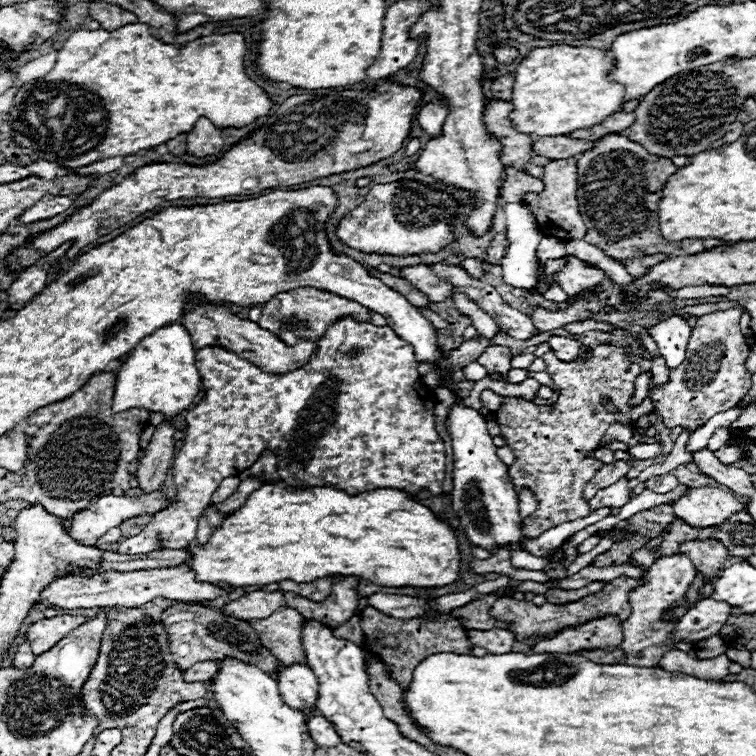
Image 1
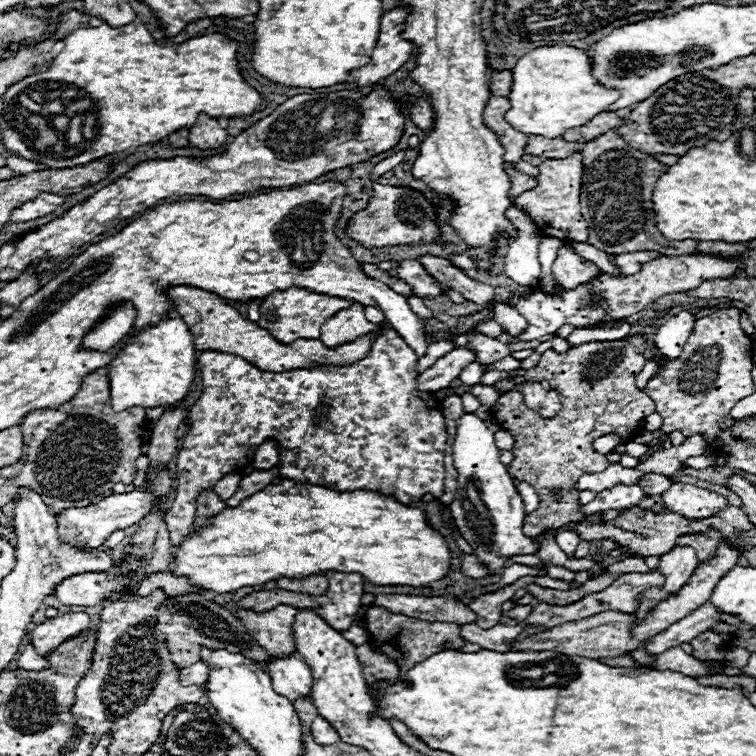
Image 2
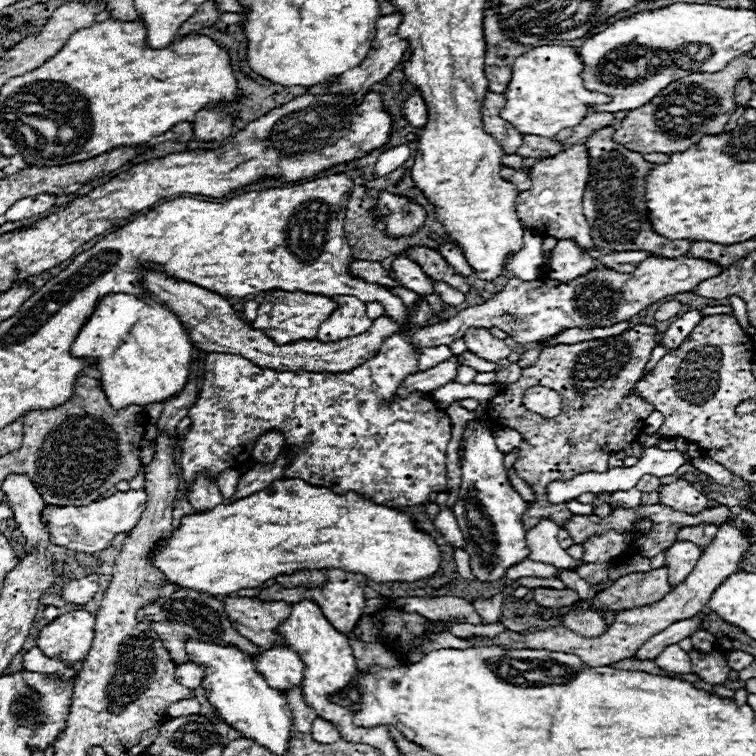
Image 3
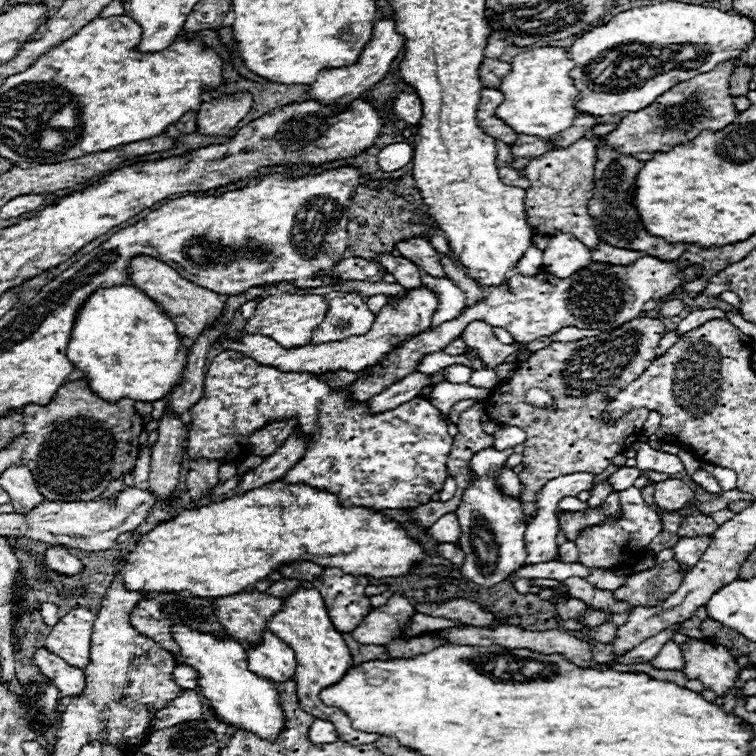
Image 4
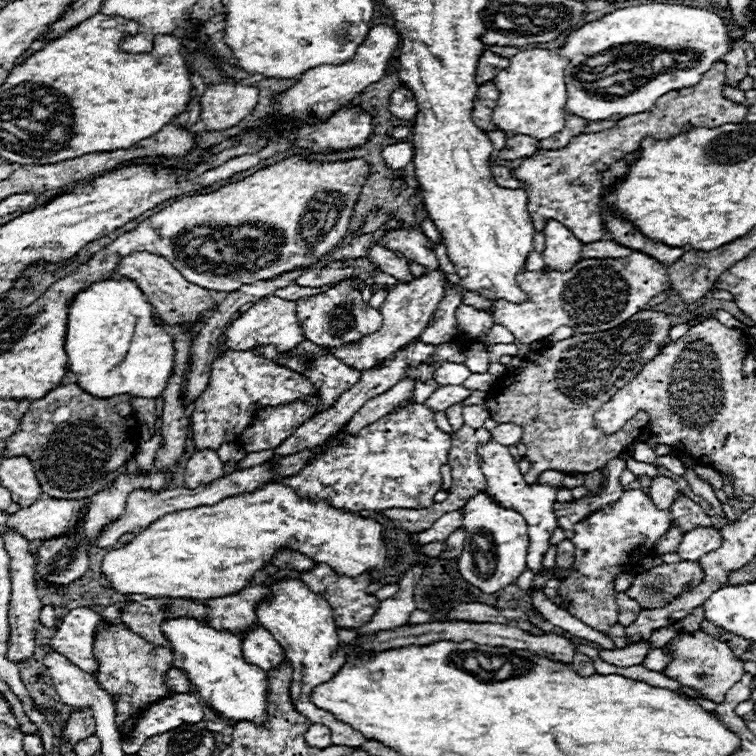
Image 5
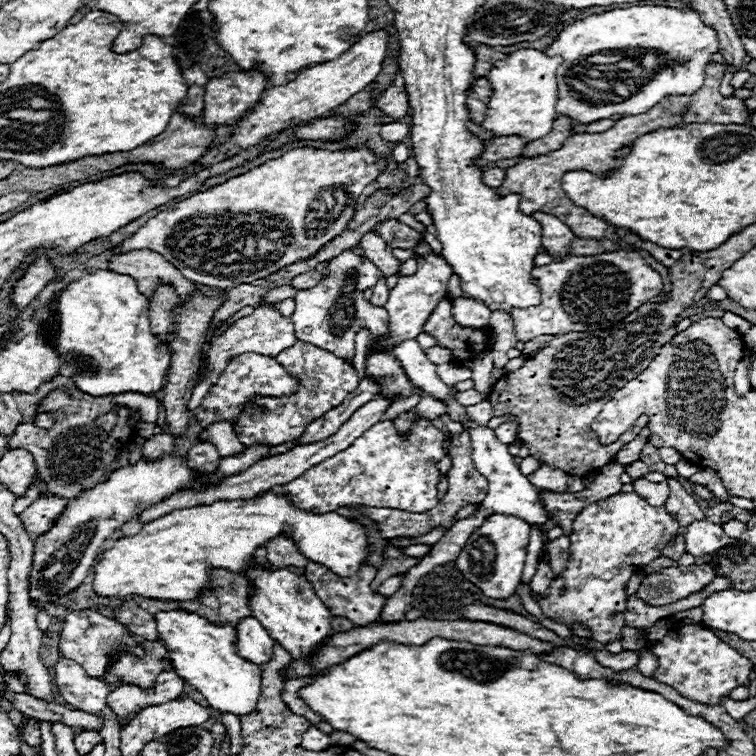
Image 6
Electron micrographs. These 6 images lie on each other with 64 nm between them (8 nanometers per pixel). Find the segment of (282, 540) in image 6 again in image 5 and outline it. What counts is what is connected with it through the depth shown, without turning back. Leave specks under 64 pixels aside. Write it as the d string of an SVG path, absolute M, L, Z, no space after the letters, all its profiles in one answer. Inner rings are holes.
M278 552L276 558L274 558L274 566L282 568L282 570L296 570L296 572L310 572L316 562L306 558L304 554L298 554L298 552Z

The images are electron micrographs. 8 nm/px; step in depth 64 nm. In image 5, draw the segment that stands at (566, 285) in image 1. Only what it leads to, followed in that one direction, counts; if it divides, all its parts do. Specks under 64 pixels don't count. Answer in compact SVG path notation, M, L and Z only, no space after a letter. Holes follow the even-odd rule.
M550 220L544 228L544 236L546 250L542 252L542 258L548 268L568 272L582 260L582 242L568 228L560 226L560 222Z

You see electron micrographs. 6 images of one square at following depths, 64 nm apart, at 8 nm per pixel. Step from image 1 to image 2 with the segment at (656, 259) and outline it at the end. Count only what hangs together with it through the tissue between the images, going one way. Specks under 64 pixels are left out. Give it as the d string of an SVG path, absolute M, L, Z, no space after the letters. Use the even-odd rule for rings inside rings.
M632 252L632 254L612 256L612 260L626 276L632 276L642 268L642 264L646 264L646 262L654 260L654 258L660 258L660 256L662 254L658 254L658 252Z

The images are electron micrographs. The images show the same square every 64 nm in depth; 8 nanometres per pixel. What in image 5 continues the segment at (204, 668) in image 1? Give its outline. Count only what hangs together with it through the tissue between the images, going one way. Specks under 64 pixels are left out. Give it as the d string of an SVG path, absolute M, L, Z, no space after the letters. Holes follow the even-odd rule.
M180 668L168 670L166 680L168 680L168 684L174 688L174 694L182 694L182 692L188 692L188 690L192 688L192 682L188 680L186 672L182 672Z

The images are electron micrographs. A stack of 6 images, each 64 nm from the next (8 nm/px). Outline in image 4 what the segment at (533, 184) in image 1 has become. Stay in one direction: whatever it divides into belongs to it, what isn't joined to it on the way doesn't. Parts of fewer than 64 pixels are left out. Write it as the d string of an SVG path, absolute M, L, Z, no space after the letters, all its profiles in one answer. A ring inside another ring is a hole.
M502 166L502 168L498 168L498 176L504 184L512 184L512 186L518 186L518 188L524 188L524 190L530 186L530 182L514 168L504 168Z

